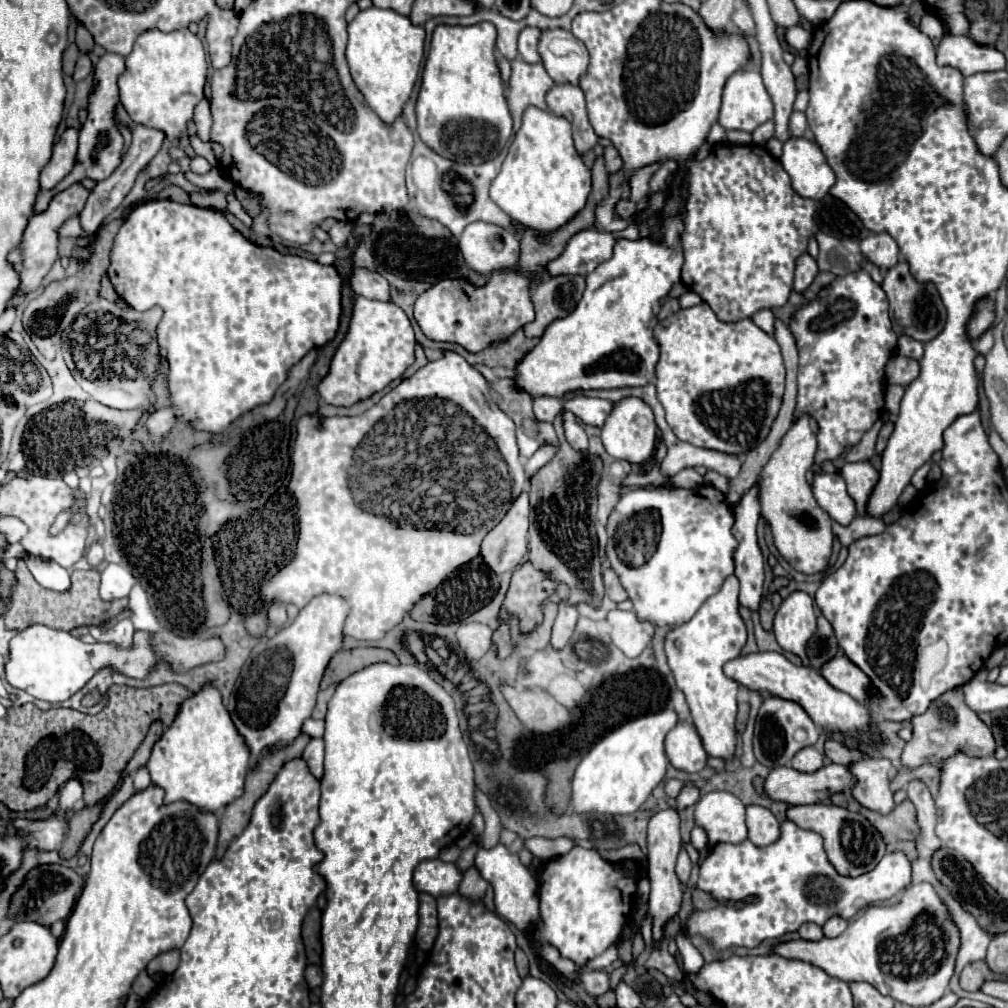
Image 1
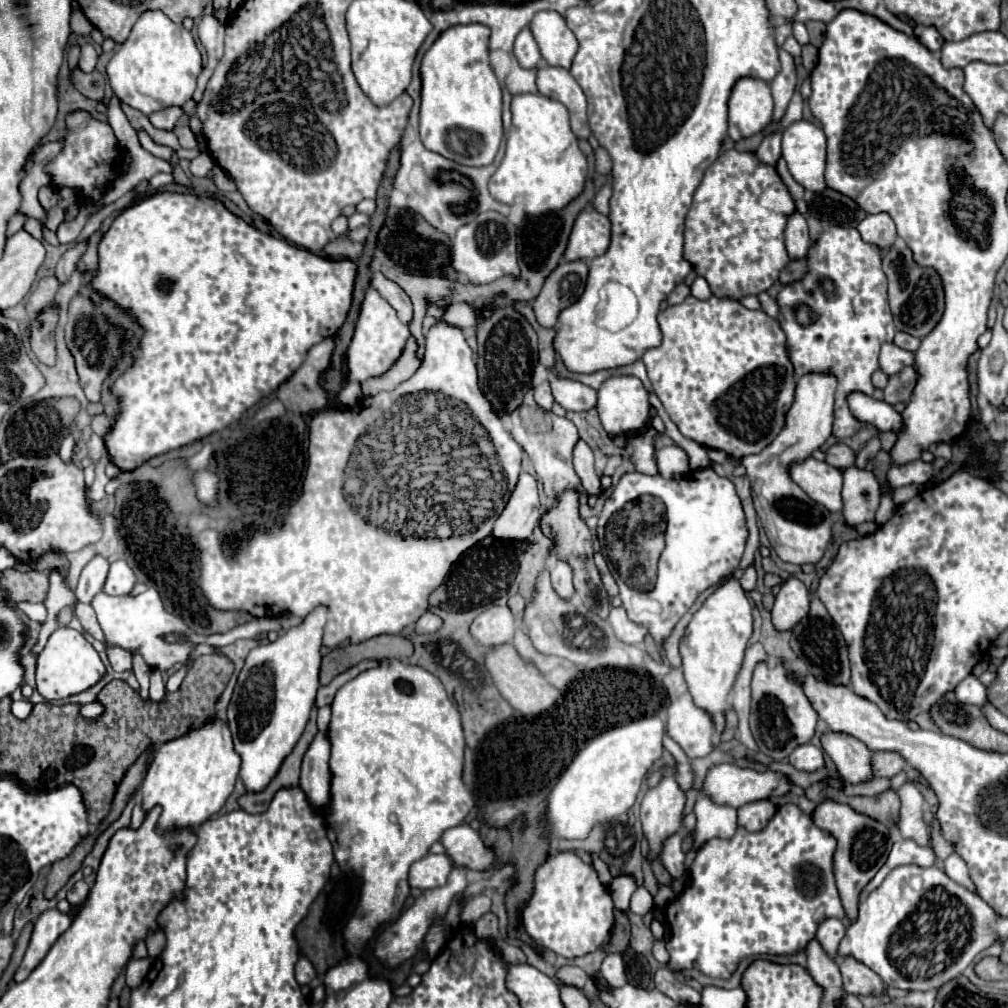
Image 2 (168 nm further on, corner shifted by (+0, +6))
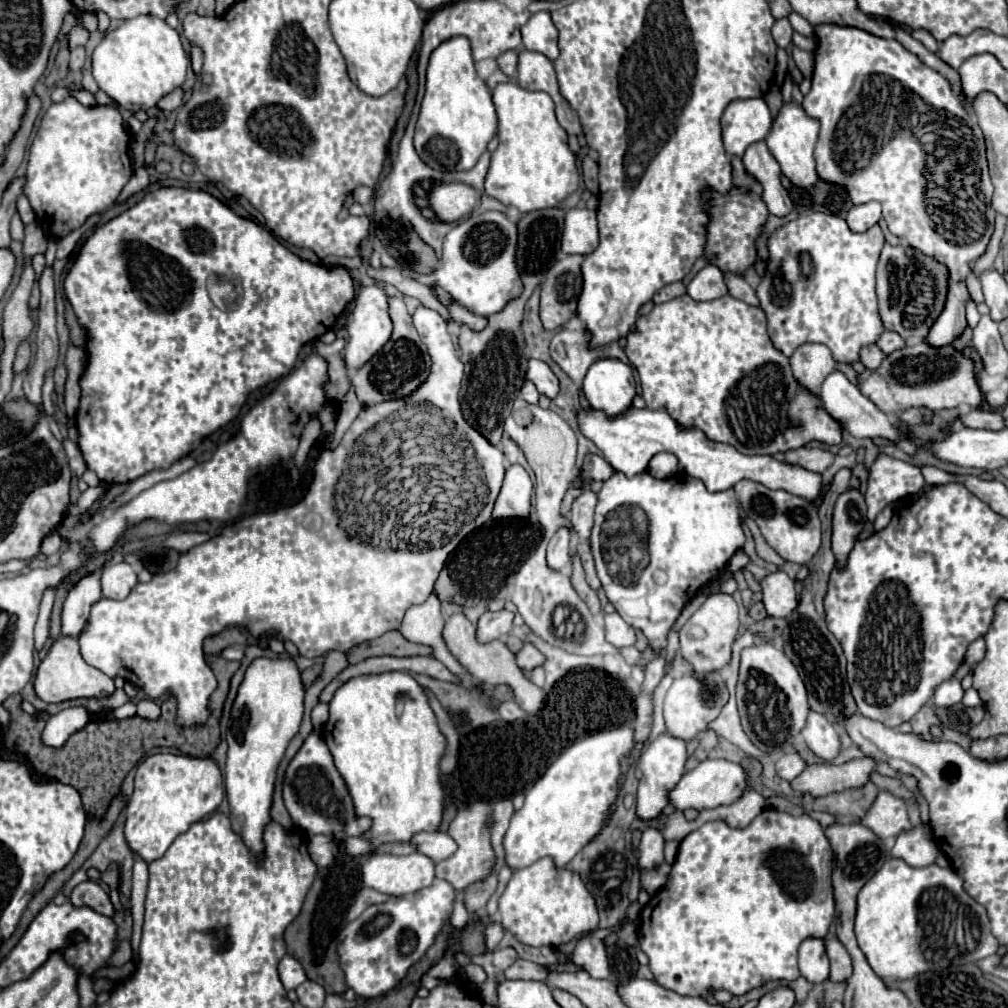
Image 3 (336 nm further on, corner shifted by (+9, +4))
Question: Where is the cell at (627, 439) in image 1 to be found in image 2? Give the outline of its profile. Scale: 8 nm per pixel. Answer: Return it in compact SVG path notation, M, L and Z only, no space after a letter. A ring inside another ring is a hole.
M612 377L598 389L598 405L596 411L600 415L600 423L610 439L636 435L650 421L650 401L648 393L640 379L636 377Z

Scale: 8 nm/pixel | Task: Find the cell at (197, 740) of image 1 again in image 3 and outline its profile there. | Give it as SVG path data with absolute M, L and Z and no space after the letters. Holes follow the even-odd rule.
M171 753L149 755L135 773L135 791L127 805L125 843L145 863L153 863L165 855L177 835L185 833L193 823L217 811L223 797L223 777L213 759Z

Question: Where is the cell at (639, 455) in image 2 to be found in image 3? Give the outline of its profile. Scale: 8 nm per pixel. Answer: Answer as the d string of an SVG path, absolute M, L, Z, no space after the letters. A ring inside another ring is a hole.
M631 405L619 415L607 415L589 407L577 413L577 423L581 433L599 447L613 469L627 477L643 473L657 453L673 453L679 461L679 471L701 479L709 491L725 491L741 479L751 479L767 489L783 489L807 501L815 501L821 495L821 475L775 461L769 455L743 455L731 445L709 439L701 429L679 425L665 409L635 409Z

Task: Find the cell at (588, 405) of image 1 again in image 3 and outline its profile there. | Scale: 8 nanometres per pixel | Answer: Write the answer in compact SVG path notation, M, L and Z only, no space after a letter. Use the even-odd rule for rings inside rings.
M529 359L527 361L527 373L525 373L525 377L529 381L533 381L535 387L539 389L539 393L547 395L549 399L553 399L559 393L559 381L557 381L557 377L547 367L547 363L543 363L539 359Z

